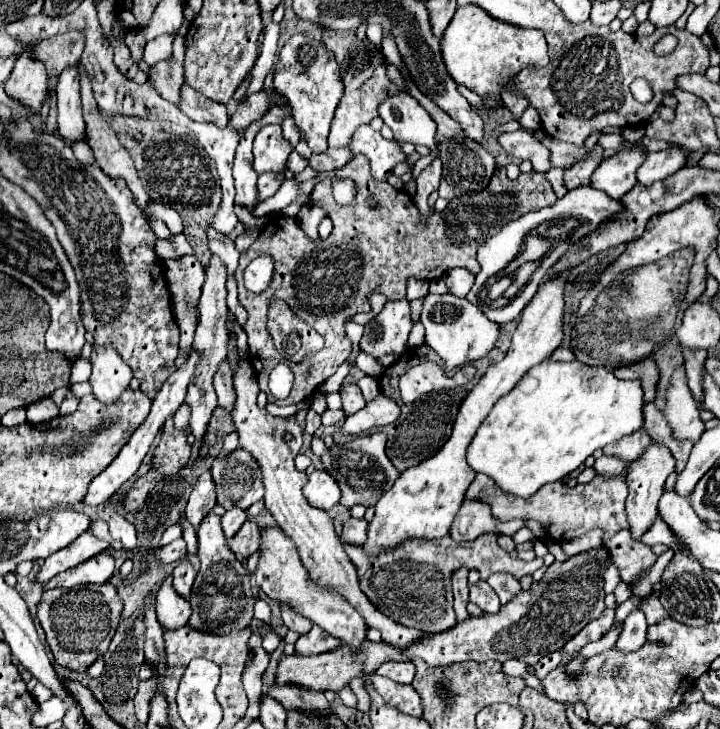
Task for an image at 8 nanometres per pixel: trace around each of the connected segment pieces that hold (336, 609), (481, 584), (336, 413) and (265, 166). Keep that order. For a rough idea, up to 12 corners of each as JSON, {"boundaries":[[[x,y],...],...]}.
{"boundaries":[[[262,530],[260,590],[292,604],[352,650],[366,622],[338,594],[308,582],[292,540]],[[484,580],[472,586],[472,600],[484,612],[500,610],[496,592]],[[326,410],[324,426],[336,426],[346,420],[344,410]],[[278,124],[262,126],[254,170],[280,172],[292,146]]]}

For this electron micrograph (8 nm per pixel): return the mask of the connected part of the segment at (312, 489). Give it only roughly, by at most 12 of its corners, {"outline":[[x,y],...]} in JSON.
{"outline":[[314,470],[304,496],[312,506],[330,510],[342,490],[328,470]]}

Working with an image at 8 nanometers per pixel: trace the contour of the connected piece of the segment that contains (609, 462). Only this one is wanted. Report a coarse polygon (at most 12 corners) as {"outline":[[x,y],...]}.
{"outline":[[600,456],[594,468],[604,476],[624,476],[626,462]]}

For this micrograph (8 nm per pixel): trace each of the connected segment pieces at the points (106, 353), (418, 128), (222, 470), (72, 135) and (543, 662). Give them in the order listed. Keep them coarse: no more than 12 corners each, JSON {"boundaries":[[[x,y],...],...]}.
{"boundaries":[[[92,350],[90,386],[110,406],[132,380],[116,350]],[[410,94],[380,104],[394,140],[436,148],[436,122]],[[244,448],[212,462],[218,504],[264,498],[262,470]],[[78,64],[60,74],[58,130],[70,144],[84,138]],[[559,651],[544,656],[533,667],[543,679],[561,663]]]}

